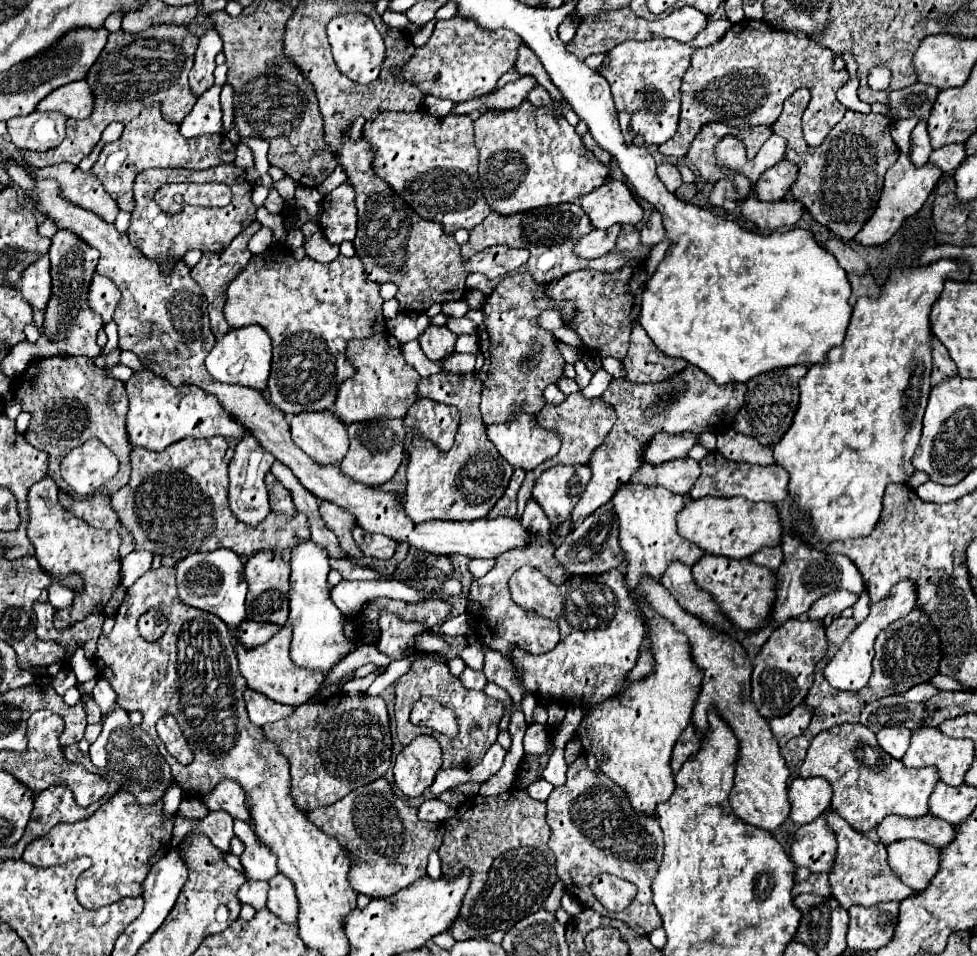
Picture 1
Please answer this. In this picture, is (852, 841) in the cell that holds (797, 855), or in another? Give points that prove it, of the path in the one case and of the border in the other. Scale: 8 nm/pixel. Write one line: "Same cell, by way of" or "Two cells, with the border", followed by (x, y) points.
Two cells, with the border (824, 815), (827, 819), (827, 822), (829, 823), (829, 826), (833, 829), (833, 832), (835, 833), (838, 844), (835, 863), (833, 869), (828, 874)

